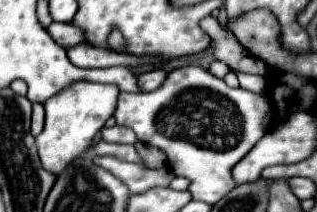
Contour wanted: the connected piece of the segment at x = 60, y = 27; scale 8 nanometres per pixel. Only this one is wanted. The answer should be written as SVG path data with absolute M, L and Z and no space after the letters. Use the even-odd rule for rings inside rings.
M51 23L47 31L57 45L63 45L63 49L71 49L83 41L81 31L73 23Z

